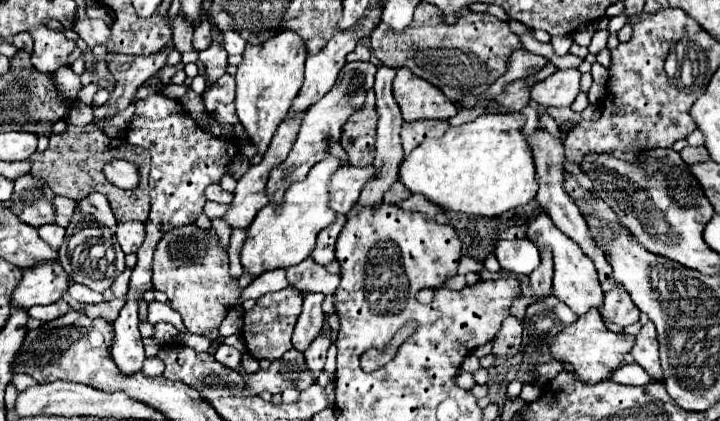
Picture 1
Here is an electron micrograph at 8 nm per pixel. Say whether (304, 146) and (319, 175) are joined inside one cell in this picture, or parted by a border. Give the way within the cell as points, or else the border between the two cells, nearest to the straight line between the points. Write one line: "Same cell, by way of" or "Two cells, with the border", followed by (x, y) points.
Two cells, with the border (270, 202), (279, 204), (283, 200), (285, 191), (293, 183), (302, 181), (307, 177), (307, 173), (309, 173), (313, 165), (330, 156)

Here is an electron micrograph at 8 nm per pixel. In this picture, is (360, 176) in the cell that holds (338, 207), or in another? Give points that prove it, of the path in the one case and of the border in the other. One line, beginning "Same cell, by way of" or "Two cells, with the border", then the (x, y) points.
Same cell, by way of (342, 209), (358, 184)

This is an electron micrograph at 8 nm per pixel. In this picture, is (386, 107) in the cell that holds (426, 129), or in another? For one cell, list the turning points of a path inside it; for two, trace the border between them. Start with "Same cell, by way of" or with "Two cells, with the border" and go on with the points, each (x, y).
Two cells, with the border (404, 122), (400, 134), (404, 156)

